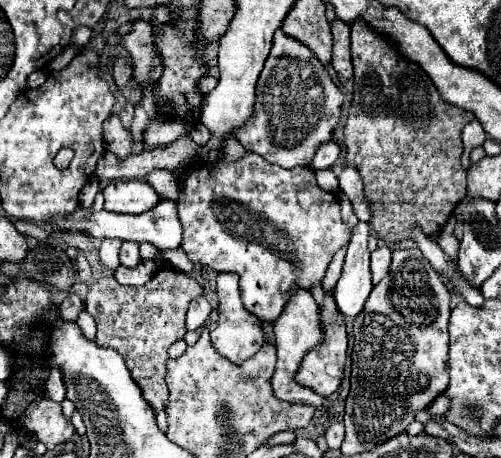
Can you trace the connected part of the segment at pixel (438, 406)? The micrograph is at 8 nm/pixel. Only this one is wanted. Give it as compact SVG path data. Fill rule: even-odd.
M440 395L427 408L426 411L432 415L444 414L450 406L450 400L447 396Z

